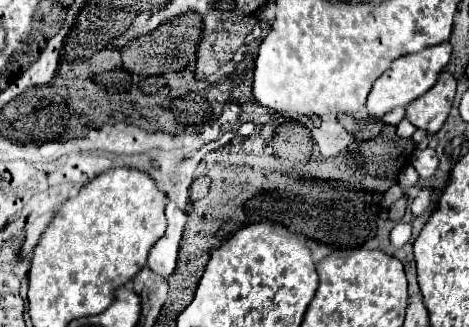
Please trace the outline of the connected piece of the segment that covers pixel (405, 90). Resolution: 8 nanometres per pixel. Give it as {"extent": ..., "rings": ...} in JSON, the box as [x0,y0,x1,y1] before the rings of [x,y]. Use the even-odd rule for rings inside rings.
{"extent":[367,43,451,117],"rings":[[[439,43],[439,45],[433,45],[433,47],[427,47],[419,53],[413,53],[413,55],[403,55],[399,59],[395,59],[391,63],[391,67],[375,81],[371,93],[369,93],[369,99],[367,99],[367,111],[371,117],[383,117],[385,113],[393,111],[395,107],[405,107],[409,105],[411,101],[415,101],[417,97],[421,97],[425,91],[429,91],[439,73],[445,69],[447,61],[451,57],[451,45],[449,43]]]}

